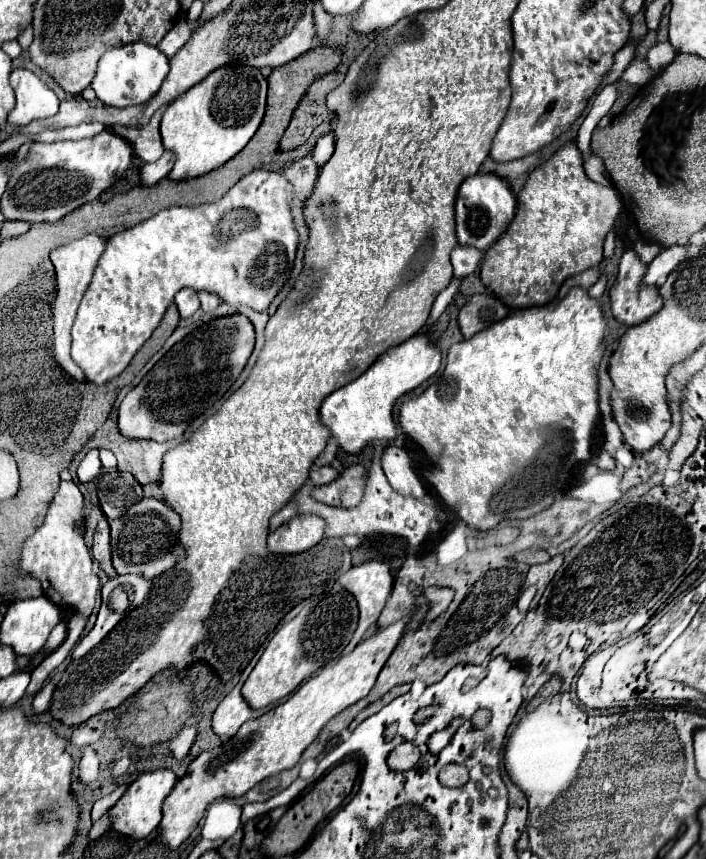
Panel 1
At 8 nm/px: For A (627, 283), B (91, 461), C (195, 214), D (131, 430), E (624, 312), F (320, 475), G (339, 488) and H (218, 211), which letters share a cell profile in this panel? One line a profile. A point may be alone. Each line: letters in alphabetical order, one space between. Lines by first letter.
A E
B
C H
D
F
G

